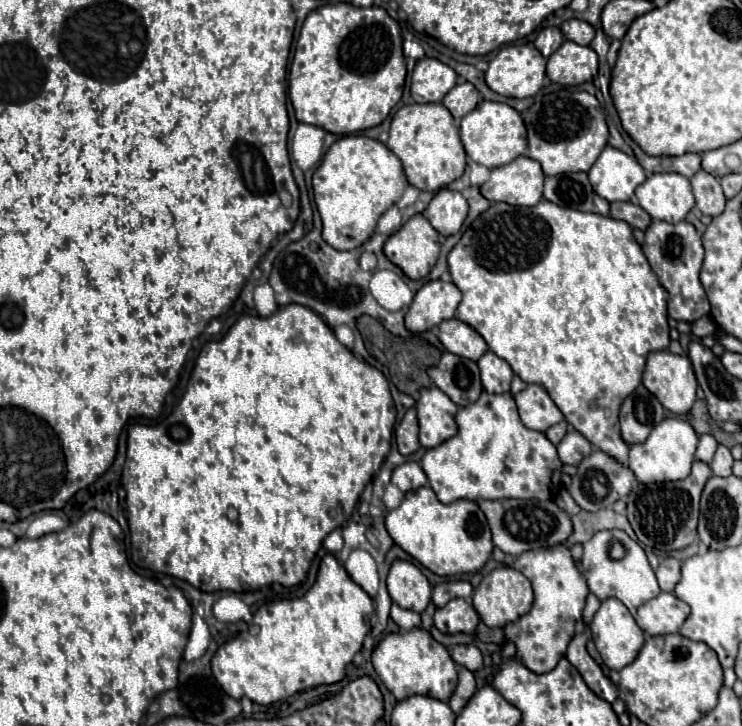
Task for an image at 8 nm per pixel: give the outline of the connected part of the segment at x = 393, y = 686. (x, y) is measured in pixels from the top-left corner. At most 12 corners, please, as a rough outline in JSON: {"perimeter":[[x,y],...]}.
{"perimeter":[[428,631],[388,633],[372,665],[400,701],[448,701],[456,663]]}

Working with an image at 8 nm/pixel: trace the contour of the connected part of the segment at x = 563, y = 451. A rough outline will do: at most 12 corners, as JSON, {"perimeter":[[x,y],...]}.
{"perimeter":[[578,431],[556,445],[560,461],[578,465],[592,453],[590,441]]}

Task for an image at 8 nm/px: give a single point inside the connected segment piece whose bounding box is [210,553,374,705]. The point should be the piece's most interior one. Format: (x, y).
(295, 644)

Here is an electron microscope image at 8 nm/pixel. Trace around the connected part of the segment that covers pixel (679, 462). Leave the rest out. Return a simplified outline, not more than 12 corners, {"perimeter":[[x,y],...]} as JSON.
{"perimeter":[[664,419],[630,447],[638,483],[686,479],[698,435]]}

